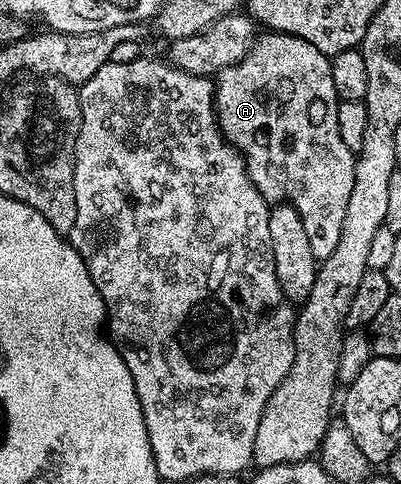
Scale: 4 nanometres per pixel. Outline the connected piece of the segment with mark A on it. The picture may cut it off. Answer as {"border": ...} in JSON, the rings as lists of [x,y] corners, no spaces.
{"border":[[[272,31],[264,35],[254,40],[243,59],[216,74],[213,108],[217,111],[217,127],[241,154],[247,175],[259,195],[268,203],[293,205],[301,216],[307,239],[311,239],[311,251],[315,251],[318,262],[323,262],[339,244],[347,199],[351,199],[351,183],[355,183],[355,153],[339,135],[339,98],[331,80],[331,60],[319,47],[307,43],[307,39]]]}

